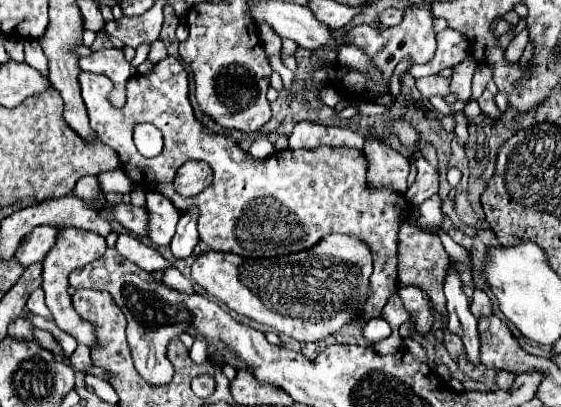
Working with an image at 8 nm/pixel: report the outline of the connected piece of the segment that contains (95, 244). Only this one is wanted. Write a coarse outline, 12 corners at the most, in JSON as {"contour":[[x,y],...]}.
{"contour":[[59,229],[43,259],[43,291],[59,329],[93,345],[67,293],[69,273],[105,253],[101,235]]}

